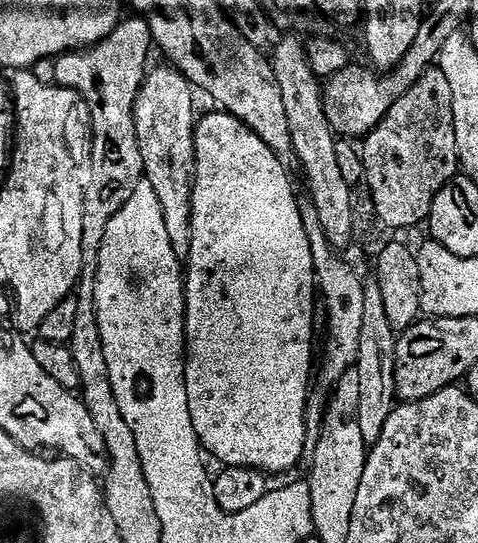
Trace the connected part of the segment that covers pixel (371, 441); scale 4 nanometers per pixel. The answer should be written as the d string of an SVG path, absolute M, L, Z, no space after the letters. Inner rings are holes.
M370 280L364 286L364 321L361 324L359 358L356 365L360 376L360 432L367 448L376 445L388 416L392 416L400 399L396 392L396 348L399 335L388 324L388 312L384 308L384 295L380 284Z

